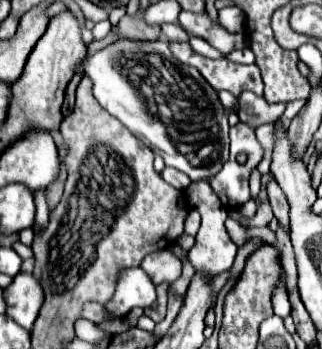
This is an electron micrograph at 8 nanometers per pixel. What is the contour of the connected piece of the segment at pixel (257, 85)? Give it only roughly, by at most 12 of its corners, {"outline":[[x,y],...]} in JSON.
{"outline":[[170,41],[178,61],[196,67],[216,91],[262,95],[260,69],[214,61],[190,43]]}

